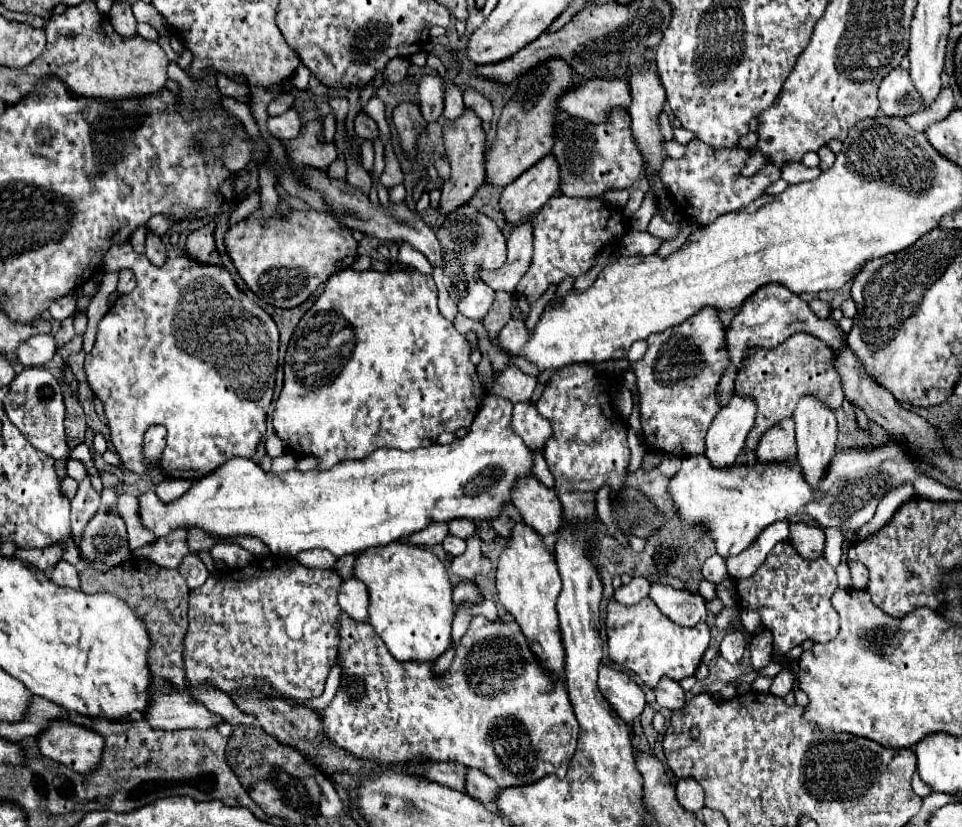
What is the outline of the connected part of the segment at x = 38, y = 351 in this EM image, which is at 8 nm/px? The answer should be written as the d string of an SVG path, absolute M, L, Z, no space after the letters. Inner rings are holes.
M37 334L31 336L29 340L25 340L19 348L17 348L17 360L23 366L43 366L47 360L53 358L53 354L57 352L55 340L51 334Z

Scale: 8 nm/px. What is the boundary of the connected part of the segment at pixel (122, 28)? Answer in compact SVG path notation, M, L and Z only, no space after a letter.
M121 6L117 12L115 12L115 18L113 18L113 8L109 12L109 18L111 18L111 24L115 28L117 34L125 36L125 38L133 38L137 36L137 20L131 12L129 6Z

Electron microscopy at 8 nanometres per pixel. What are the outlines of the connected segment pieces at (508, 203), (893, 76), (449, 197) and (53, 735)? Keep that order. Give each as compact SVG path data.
M547 154L501 192L499 208L503 218L515 224L539 212L555 194L559 194L559 166L555 158Z
M895 68L883 78L879 86L879 102L887 116L903 118L921 110L921 98L911 82L909 70Z
M467 108L463 116L459 116L457 120L449 120L445 124L443 134L445 134L445 152L451 162L451 176L441 188L443 194L441 194L437 214L449 216L453 210L469 204L469 200L473 198L477 188L485 182L485 166L483 166L483 162L485 162L485 132L483 132L481 120L475 116L475 112Z
M55 722L39 736L39 748L47 758L79 774L89 774L99 766L105 742L101 734L85 726Z

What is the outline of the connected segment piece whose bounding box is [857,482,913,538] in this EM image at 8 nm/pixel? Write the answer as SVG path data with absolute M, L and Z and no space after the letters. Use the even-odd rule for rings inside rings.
M909 482L897 486L897 488L891 488L879 502L877 506L877 512L873 516L871 522L867 522L867 526L863 526L857 534L857 538L865 538L867 534L873 534L875 530L879 530L879 526L883 526L883 522L889 522L891 514L895 514L895 510L903 504L903 500L911 498L913 494L913 486Z

